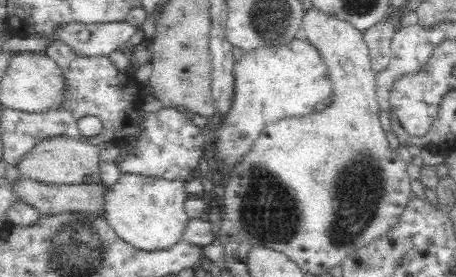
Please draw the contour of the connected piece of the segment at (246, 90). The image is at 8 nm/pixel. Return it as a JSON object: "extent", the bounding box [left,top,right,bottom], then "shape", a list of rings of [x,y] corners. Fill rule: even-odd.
{"extent":[217,34,334,165],"shape":[[[302,34],[284,44],[258,46],[235,60],[233,68],[236,102],[226,122],[217,130],[217,160],[234,165],[247,154],[252,142],[271,123],[288,118],[312,114],[315,106],[333,95],[334,85],[328,63],[320,51]]]}

